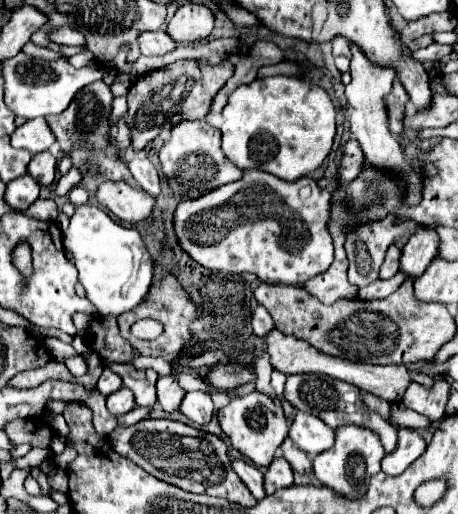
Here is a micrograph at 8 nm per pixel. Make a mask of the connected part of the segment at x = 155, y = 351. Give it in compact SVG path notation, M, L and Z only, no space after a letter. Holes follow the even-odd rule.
M161 274L159 276L161 280L161 288L151 288L149 290L149 300L139 304L135 310L119 316L119 328L121 328L121 334L133 344L133 348L137 348L137 352L141 356L175 356L181 346L191 338L191 332L189 332L189 322L195 320L201 312L195 308L195 304L191 302L189 294L179 286L179 282L171 276L171 274ZM143 318L153 318L157 320L161 326L163 326L163 332L159 338L155 340L139 340L135 336L131 336L131 326L137 322L137 320L143 320Z

